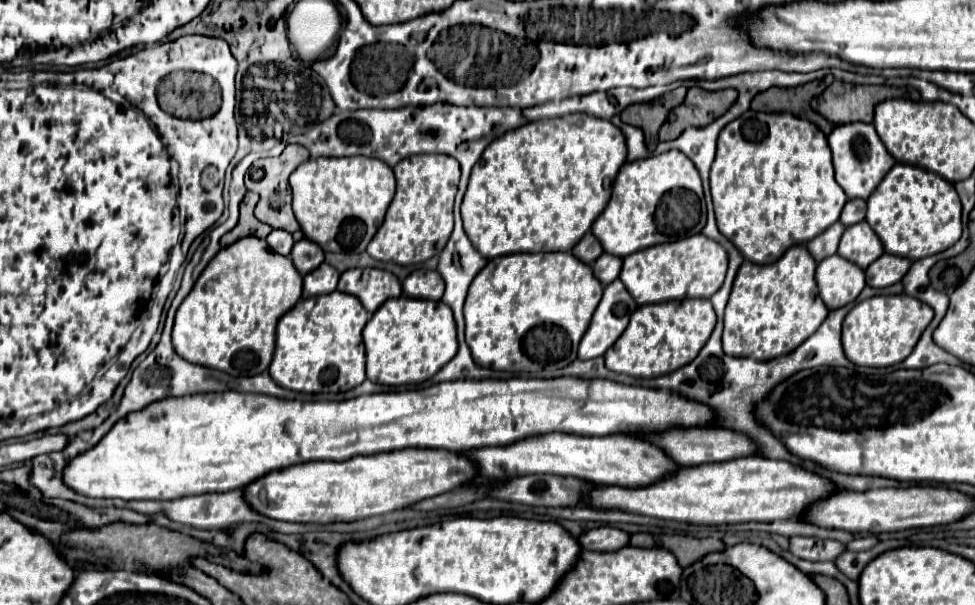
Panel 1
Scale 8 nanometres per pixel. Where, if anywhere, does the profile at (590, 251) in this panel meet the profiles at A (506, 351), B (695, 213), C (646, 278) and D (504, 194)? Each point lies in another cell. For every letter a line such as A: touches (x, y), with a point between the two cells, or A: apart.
A: touches (579, 259)
B: touches (598, 239)
C: apart
D: touches (578, 240)

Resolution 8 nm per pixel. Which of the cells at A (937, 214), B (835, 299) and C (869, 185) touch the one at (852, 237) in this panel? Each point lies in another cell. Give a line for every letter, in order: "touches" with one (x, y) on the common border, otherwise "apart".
A: touches (875, 234)
B: touches (851, 261)
C: apart

